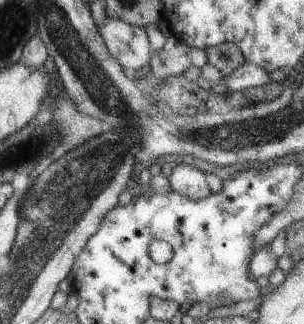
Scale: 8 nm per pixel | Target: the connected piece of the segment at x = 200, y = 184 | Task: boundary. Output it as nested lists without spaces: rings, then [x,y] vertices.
[[[177,159],[175,161],[171,175],[168,177],[168,183],[172,190],[190,198],[192,201],[207,198],[210,193],[205,175],[191,165],[184,165]]]

